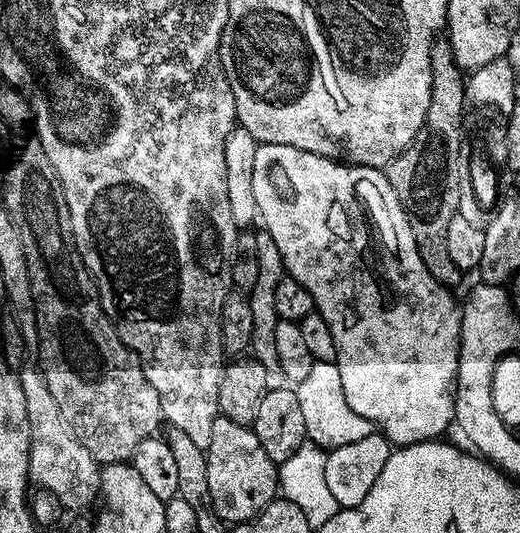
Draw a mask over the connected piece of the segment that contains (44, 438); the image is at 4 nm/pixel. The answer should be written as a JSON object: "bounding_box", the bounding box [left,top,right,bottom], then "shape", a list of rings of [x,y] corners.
{"bounding_box":[21,364,101,511],"shape":[[[24,364],[21,376],[25,391],[25,411],[29,413],[31,428],[30,480],[38,488],[53,491],[53,495],[57,495],[57,499],[63,504],[64,510],[83,511],[91,500],[96,500],[101,466],[93,459],[93,455],[89,455],[89,451],[75,438],[73,431],[65,423],[61,407],[57,407],[57,399],[53,399],[38,364]]]}

